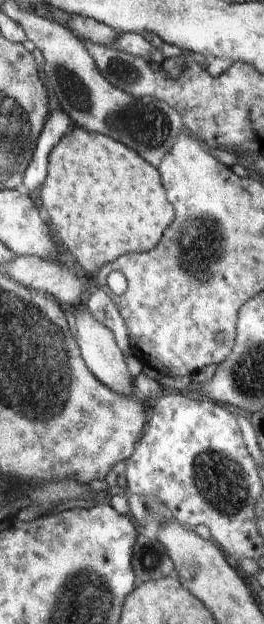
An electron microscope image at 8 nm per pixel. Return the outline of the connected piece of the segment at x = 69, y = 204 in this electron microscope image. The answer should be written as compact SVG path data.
M73 127L50 152L49 180L45 180L39 190L41 204L49 212L59 240L69 249L79 266L91 274L91 278L101 267L126 252L153 250L175 216L172 204L165 200L165 188L161 186L159 171L139 158L139 154L111 138L83 127Z

